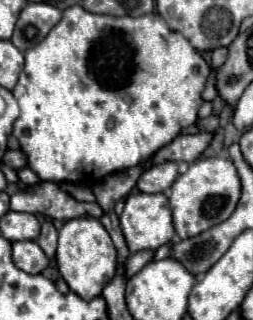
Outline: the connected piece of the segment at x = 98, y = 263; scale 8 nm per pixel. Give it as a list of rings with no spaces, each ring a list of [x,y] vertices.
[[[79,217],[69,219],[59,229],[59,245],[57,245],[57,269],[59,275],[67,281],[69,289],[79,295],[85,301],[91,301],[101,295],[105,285],[115,277],[119,261],[117,261],[117,249],[101,225],[99,219],[93,217]]]

